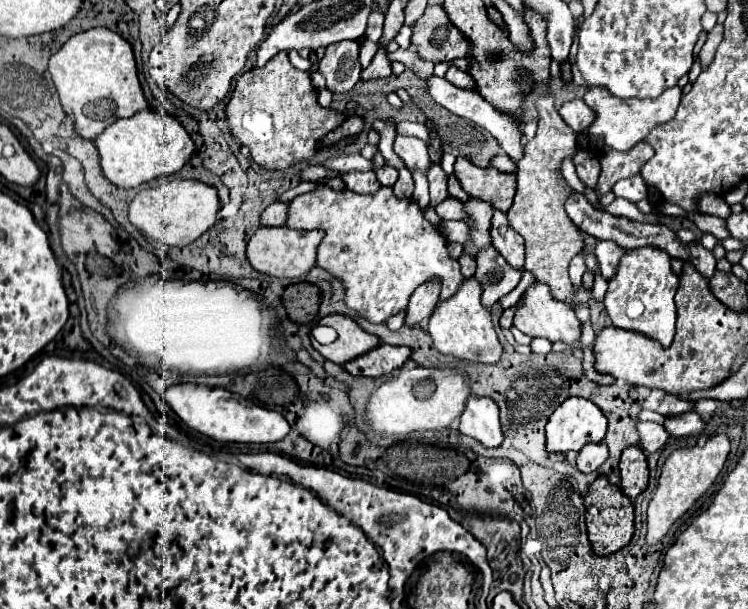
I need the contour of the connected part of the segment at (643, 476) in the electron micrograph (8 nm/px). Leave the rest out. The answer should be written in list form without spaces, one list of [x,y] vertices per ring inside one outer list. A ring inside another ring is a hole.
[[[627,447],[619,461],[619,473],[621,473],[621,491],[635,499],[639,493],[645,491],[649,471],[647,471],[647,457],[639,447]]]

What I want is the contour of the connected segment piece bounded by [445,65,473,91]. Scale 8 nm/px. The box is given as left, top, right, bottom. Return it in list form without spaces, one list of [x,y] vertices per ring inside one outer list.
[[[453,65],[447,69],[445,79],[447,79],[449,83],[457,85],[457,87],[463,87],[463,89],[471,89],[471,91],[473,91],[473,81],[471,81],[471,77],[469,77],[465,71],[461,71],[461,69],[453,67]]]

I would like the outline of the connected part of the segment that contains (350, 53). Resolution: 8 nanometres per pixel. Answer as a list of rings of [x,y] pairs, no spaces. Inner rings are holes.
[[[341,41],[329,45],[325,57],[319,61],[319,73],[325,77],[327,89],[331,93],[349,93],[359,81],[361,73],[359,43]]]

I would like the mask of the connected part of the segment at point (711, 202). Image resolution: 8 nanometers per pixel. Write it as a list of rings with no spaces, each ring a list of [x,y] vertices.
[[[713,193],[701,195],[697,211],[703,213],[703,215],[715,215],[715,217],[721,217],[721,219],[725,219],[725,217],[731,215],[731,209],[725,203],[725,199],[719,197],[719,195],[713,195]]]

